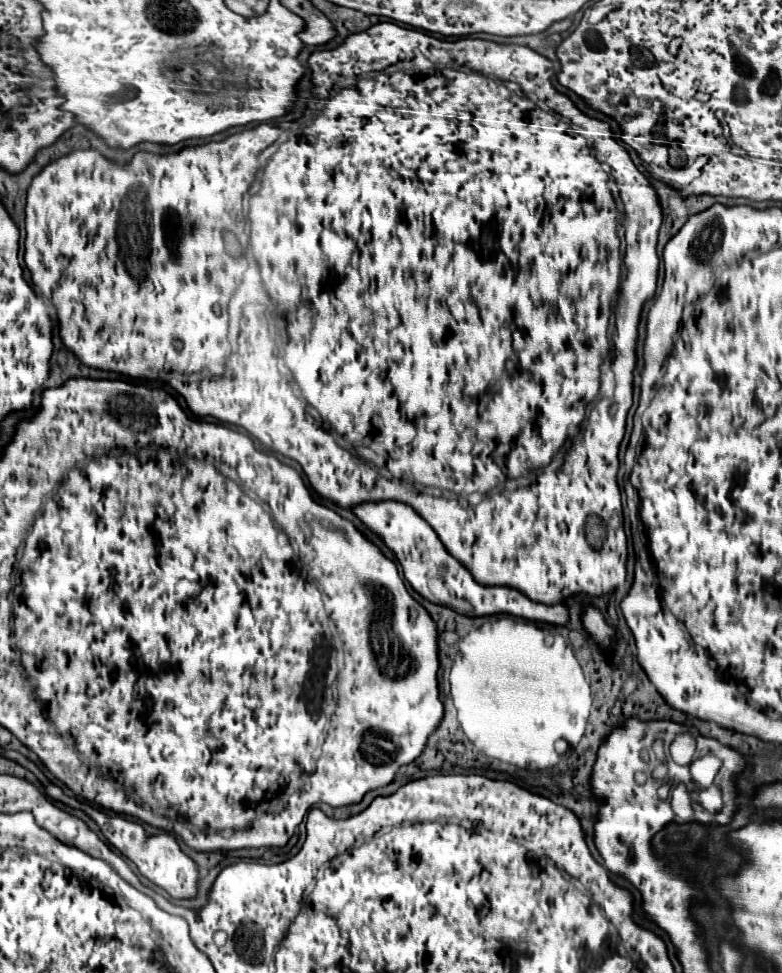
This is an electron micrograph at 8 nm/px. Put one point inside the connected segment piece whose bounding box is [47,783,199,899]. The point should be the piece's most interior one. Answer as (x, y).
(159, 858)

